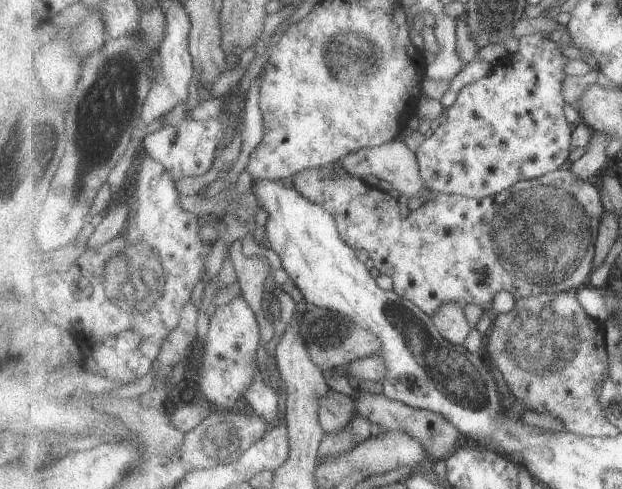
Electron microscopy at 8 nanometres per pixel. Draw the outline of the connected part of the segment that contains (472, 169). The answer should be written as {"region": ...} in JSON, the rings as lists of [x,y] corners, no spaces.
{"region":[[[537,32],[536,34],[521,38],[520,48],[516,53],[511,55],[511,61],[509,61],[509,67],[507,67],[507,69],[509,69],[507,75],[511,75],[511,77],[503,77],[503,79],[499,81],[499,85],[489,85],[489,79],[487,78],[481,78],[476,82],[467,84],[460,91],[456,103],[447,109],[447,114],[445,118],[442,119],[441,126],[429,139],[425,140],[416,151],[420,161],[421,175],[423,175],[428,189],[438,192],[438,194],[457,194],[470,198],[486,198],[505,191],[523,180],[543,177],[565,167],[570,161],[574,149],[574,130],[576,126],[569,123],[567,113],[565,113],[565,105],[567,105],[568,102],[566,100],[566,79],[570,75],[570,73],[567,73],[567,67],[571,64],[571,61],[574,61],[574,59],[571,59],[571,57],[563,51],[563,47],[553,41],[548,33]]]}

